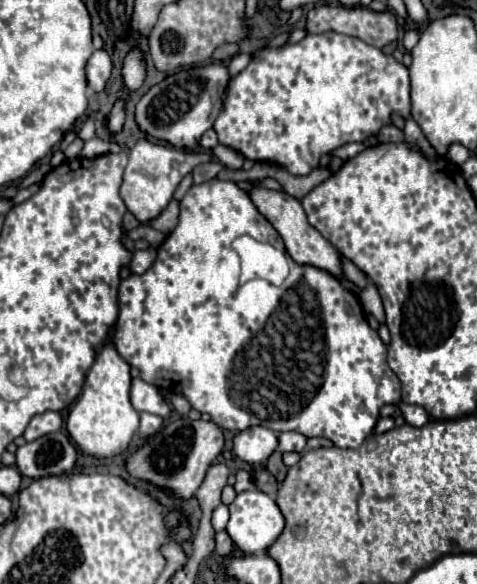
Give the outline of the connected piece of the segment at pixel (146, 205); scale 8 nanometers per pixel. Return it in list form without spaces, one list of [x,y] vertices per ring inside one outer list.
[[[139,138],[135,142],[135,146],[129,150],[129,164],[125,168],[123,184],[121,184],[119,194],[121,194],[127,210],[137,220],[147,222],[147,220],[159,216],[161,210],[165,210],[165,206],[173,198],[173,192],[175,192],[177,184],[183,180],[183,176],[187,176],[193,170],[193,166],[210,160],[211,157],[206,153],[197,154],[181,150],[181,148],[167,146],[167,144],[149,142],[147,138]]]

